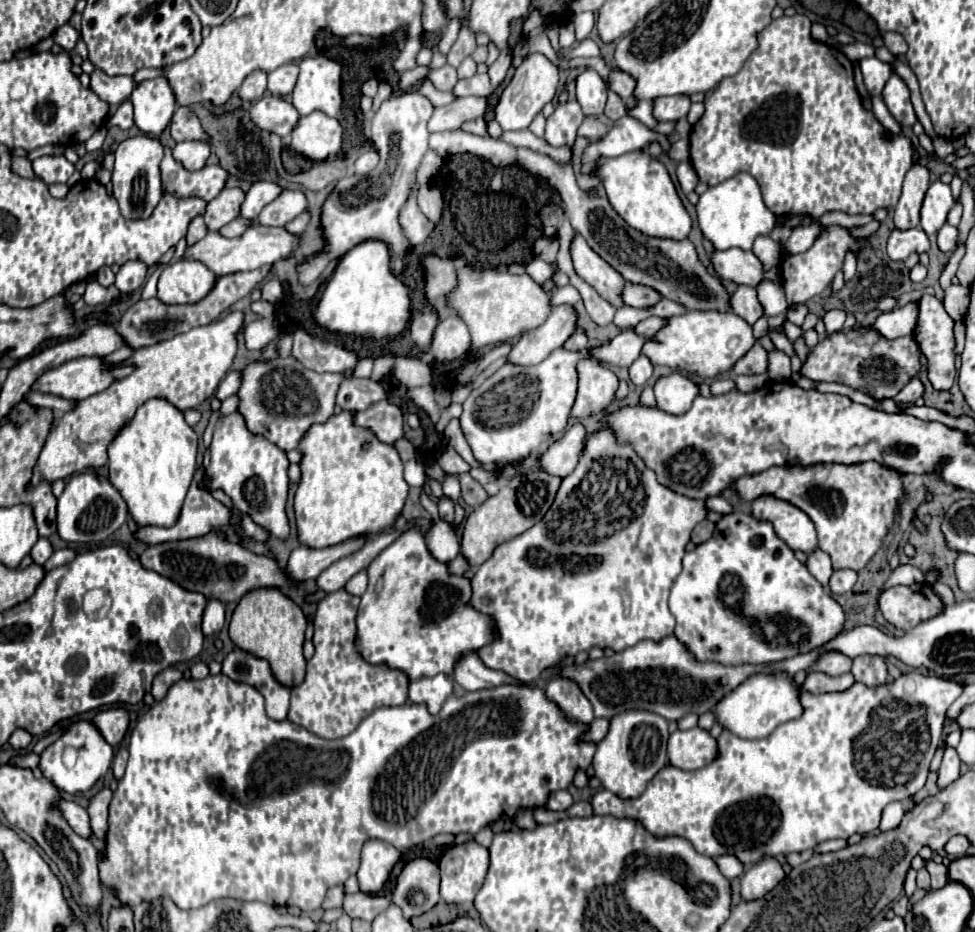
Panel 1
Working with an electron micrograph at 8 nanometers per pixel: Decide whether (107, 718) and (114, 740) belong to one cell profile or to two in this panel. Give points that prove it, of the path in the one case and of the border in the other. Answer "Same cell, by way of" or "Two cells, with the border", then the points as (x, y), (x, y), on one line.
Same cell, by way of (110, 735)

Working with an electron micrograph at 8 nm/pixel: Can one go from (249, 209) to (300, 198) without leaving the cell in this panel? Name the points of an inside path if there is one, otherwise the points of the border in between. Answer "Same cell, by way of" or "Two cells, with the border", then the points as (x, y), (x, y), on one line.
Two cells, with the border (256, 221), (262, 209), (272, 203), (274, 199), (277, 199), (286, 188)

